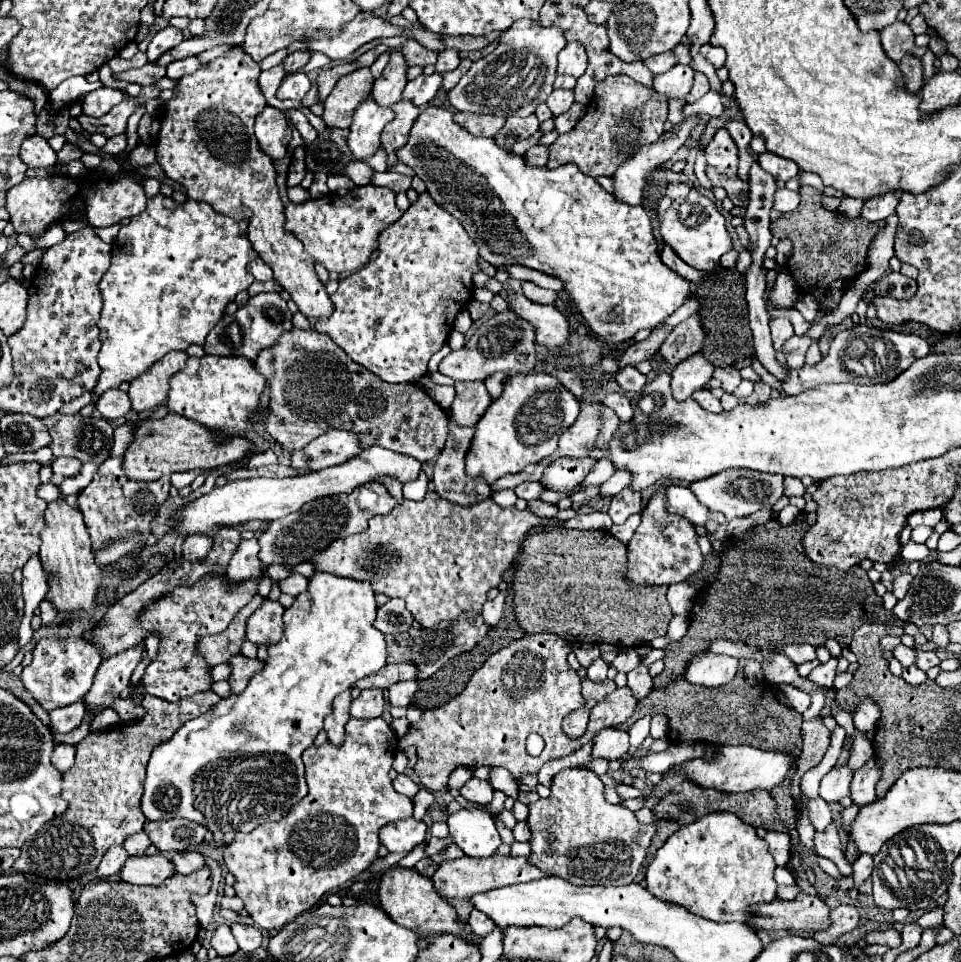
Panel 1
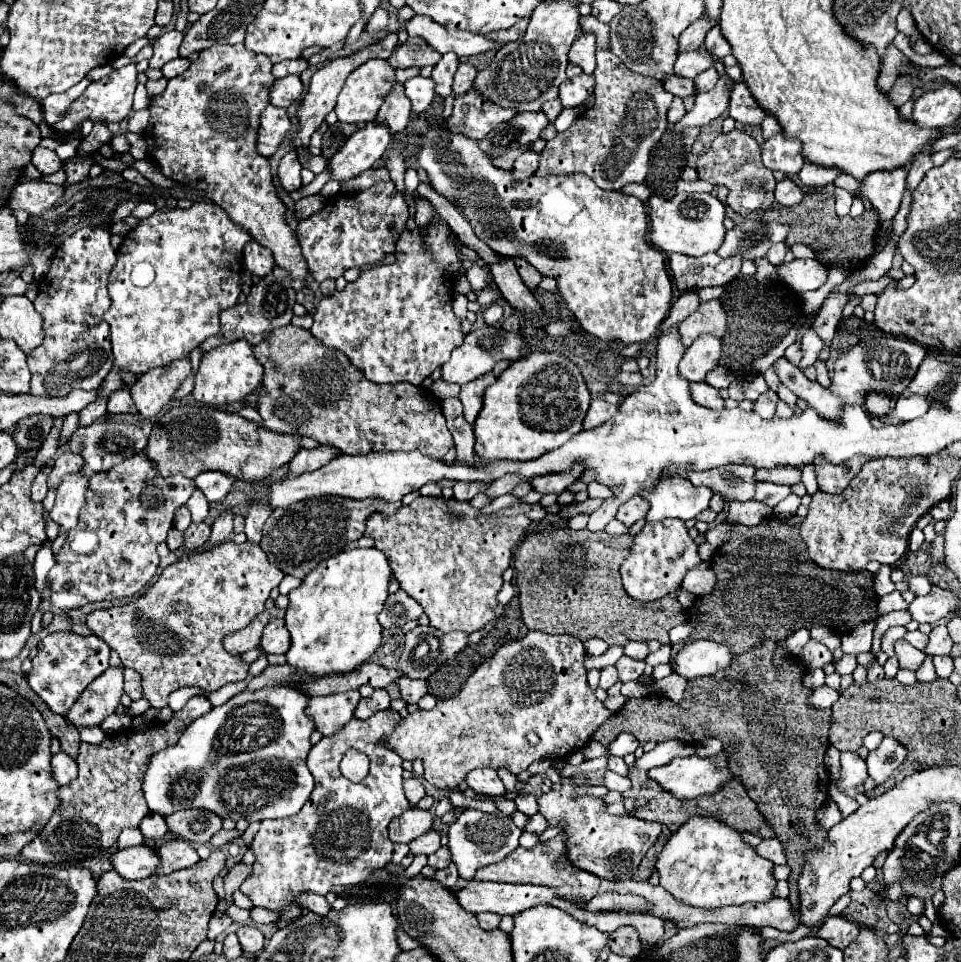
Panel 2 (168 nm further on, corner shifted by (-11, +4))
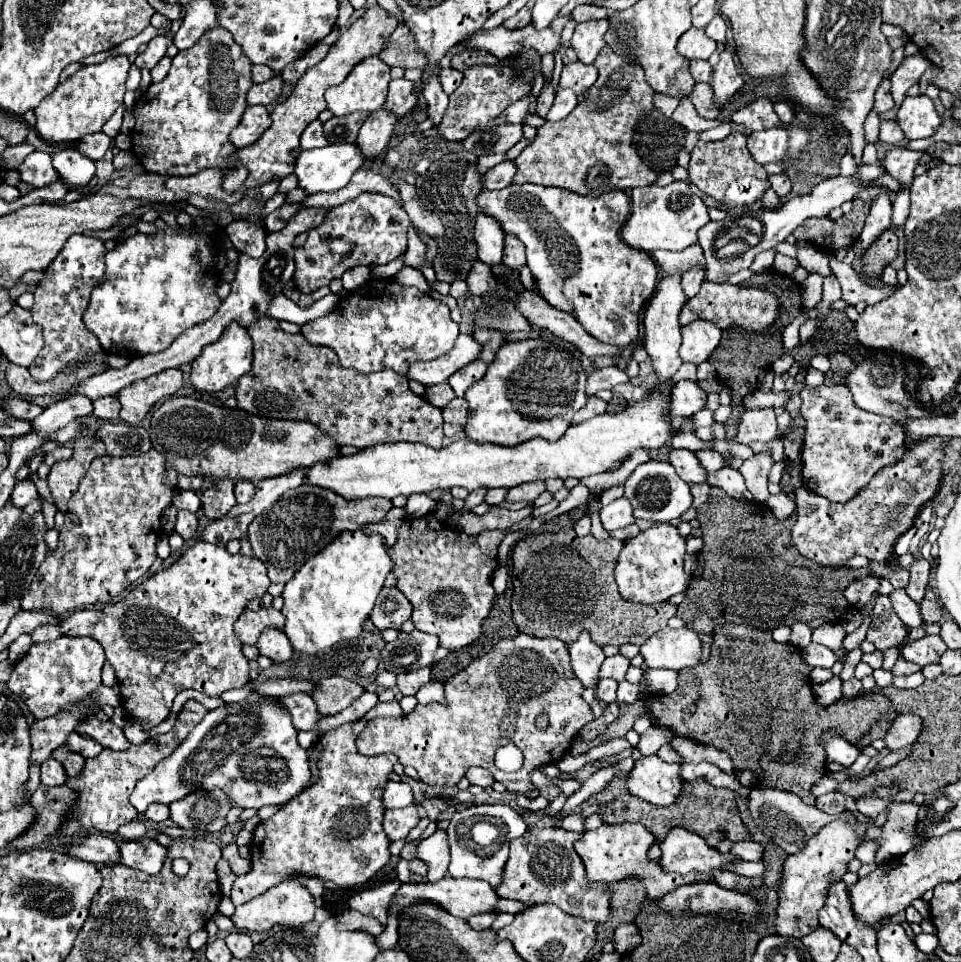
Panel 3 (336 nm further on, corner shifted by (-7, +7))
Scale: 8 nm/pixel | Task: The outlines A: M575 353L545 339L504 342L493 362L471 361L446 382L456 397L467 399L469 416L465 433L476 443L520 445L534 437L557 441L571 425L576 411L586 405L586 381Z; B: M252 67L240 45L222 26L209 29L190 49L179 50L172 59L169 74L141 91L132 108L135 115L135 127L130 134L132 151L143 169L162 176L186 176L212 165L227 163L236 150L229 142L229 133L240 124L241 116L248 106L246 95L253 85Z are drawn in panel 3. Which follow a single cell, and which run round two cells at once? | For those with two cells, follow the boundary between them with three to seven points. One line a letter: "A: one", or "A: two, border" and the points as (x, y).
A: two, border (488, 364), (484, 374), (464, 393), (464, 397)
B: one

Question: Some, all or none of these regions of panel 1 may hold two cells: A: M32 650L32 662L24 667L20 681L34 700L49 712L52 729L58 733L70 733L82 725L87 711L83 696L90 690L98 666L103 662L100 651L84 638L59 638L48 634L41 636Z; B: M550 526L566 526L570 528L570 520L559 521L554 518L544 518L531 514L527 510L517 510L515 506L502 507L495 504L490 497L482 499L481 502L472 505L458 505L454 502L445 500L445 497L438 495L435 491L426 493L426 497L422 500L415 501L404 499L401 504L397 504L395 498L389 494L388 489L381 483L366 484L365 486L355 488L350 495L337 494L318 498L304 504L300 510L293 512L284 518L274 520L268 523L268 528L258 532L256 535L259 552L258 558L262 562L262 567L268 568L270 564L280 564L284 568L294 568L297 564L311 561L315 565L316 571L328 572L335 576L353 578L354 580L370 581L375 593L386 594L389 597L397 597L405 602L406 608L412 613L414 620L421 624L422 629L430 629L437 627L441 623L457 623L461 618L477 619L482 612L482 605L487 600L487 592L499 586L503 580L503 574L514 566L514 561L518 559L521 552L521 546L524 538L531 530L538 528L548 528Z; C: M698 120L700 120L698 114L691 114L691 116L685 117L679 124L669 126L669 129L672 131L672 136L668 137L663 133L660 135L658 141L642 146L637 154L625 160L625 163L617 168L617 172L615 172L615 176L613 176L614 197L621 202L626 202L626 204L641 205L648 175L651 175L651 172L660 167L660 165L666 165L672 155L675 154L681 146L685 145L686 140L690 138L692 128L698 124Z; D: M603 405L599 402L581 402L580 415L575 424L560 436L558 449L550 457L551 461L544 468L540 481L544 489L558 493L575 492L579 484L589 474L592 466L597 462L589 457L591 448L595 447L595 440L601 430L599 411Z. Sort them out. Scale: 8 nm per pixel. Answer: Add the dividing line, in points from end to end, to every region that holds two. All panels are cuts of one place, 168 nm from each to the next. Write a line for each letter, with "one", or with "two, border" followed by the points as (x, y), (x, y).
A: two, border (80, 702), (74, 701), (62, 707), (56, 707), (49, 713)
B: two, border (397, 505), (388, 513), (374, 515), (358, 533), (335, 539), (311, 560)
C: one
D: two, border (588, 456), (562, 456), (554, 460)

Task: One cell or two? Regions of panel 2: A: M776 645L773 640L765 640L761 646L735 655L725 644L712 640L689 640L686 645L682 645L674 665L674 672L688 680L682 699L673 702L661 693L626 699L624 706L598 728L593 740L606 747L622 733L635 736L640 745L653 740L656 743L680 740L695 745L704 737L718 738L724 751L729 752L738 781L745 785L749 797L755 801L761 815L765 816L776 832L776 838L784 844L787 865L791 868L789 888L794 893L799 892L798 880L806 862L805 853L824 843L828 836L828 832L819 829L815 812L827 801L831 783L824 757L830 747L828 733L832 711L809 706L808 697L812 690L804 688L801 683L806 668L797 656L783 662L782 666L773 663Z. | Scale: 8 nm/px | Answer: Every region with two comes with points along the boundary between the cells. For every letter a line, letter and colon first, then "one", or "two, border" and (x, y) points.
A: two, border (736, 655), (730, 664), (723, 669), (710, 675), (693, 677), (688, 680)

